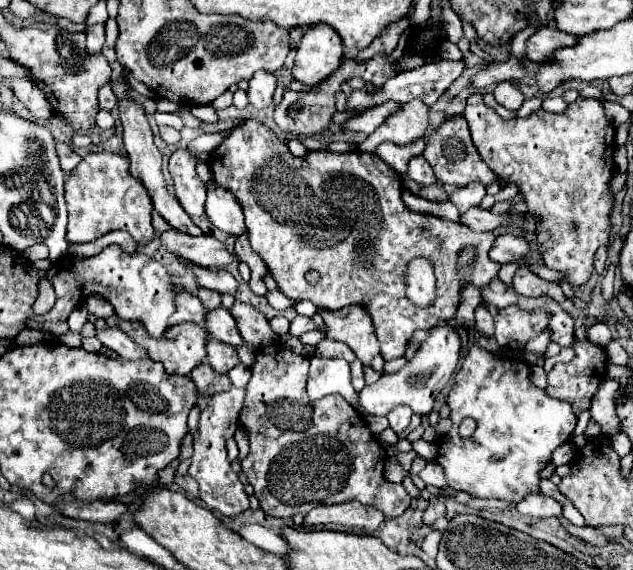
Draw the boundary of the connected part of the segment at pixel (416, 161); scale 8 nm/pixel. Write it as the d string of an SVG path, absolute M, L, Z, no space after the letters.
M416 156L416 158L410 160L408 176L410 176L414 182L422 184L422 186L426 186L426 184L436 184L436 176L434 176L434 172L432 172L432 166L430 166L422 156Z

